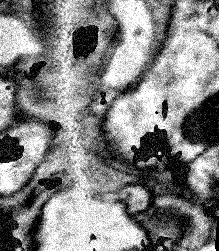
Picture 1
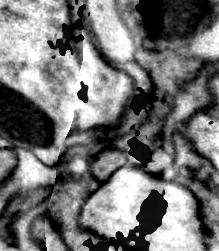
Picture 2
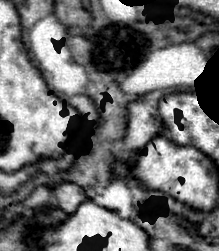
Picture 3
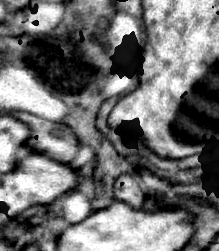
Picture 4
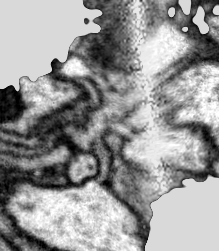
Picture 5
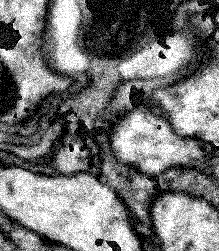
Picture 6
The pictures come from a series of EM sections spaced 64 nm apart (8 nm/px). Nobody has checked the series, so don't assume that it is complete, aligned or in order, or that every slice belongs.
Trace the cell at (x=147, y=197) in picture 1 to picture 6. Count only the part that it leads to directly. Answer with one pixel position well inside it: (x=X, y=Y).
(x=70, y=157)

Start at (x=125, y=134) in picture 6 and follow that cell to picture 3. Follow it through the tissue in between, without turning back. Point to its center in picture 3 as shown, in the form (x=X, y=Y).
(x=186, y=172)

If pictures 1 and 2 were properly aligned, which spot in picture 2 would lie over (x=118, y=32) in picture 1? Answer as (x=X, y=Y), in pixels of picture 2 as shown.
(x=118, y=6)

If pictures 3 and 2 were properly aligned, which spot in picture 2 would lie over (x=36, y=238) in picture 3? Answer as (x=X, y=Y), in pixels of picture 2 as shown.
(x=64, y=194)

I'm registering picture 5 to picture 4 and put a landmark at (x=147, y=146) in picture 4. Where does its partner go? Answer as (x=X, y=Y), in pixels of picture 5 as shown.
(x=54, y=131)

